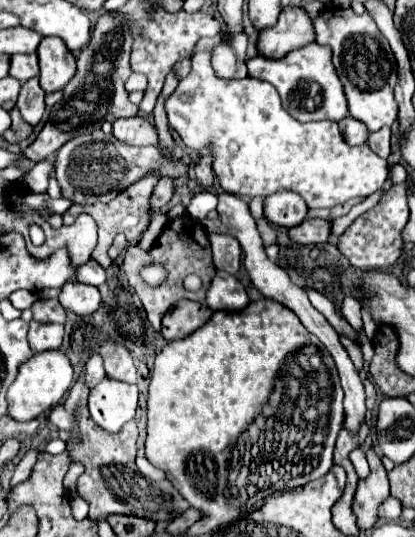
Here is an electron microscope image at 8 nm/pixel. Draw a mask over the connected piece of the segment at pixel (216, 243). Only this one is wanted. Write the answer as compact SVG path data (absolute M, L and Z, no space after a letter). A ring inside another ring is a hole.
M210 233L210 243L216 269L236 275L242 267L242 249L238 239L228 233Z

